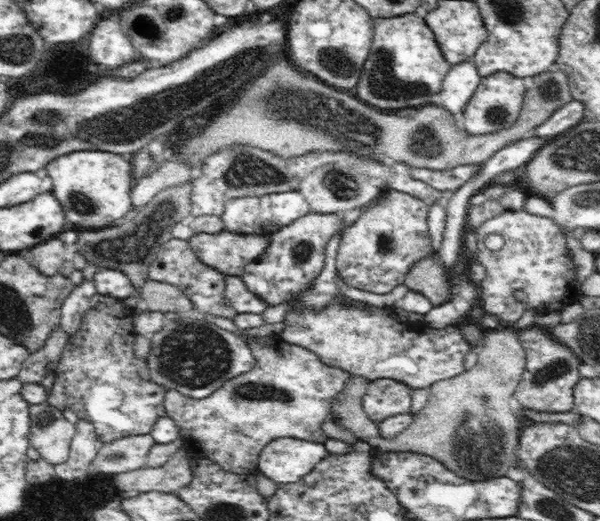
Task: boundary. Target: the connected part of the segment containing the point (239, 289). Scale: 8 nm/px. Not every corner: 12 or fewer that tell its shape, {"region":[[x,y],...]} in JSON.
{"region":[[223,274],[225,301],[237,313],[262,314],[268,304],[247,290],[241,276]]}

